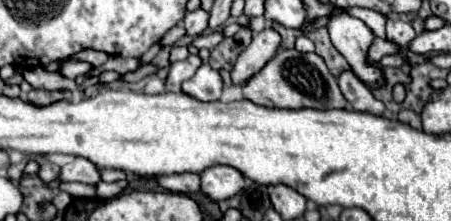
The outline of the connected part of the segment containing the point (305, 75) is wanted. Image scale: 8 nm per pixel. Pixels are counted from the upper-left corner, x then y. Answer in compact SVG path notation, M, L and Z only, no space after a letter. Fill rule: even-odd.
M285 49L277 53L247 85L241 87L245 99L263 107L279 109L349 109L347 99L339 91L337 79L327 69L325 61L317 53L299 53L297 49Z

